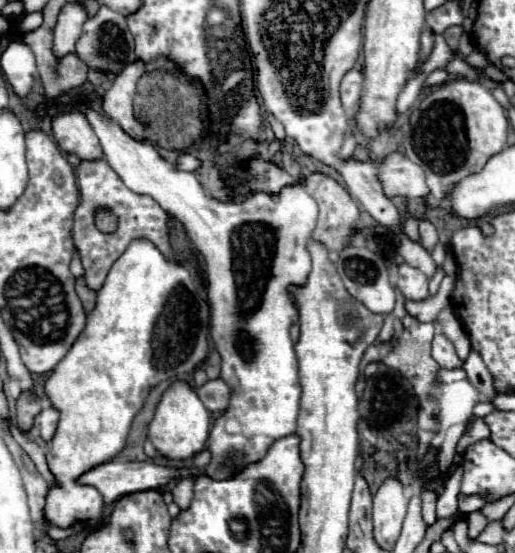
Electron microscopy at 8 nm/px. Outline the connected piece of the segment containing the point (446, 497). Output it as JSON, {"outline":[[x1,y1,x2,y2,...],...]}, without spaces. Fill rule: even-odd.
{"outline":[[459,463,445,485,445,491,437,499,437,517,451,517,457,513,457,509,459,509,457,507,457,495,459,495,461,473,463,473,463,465]]}

